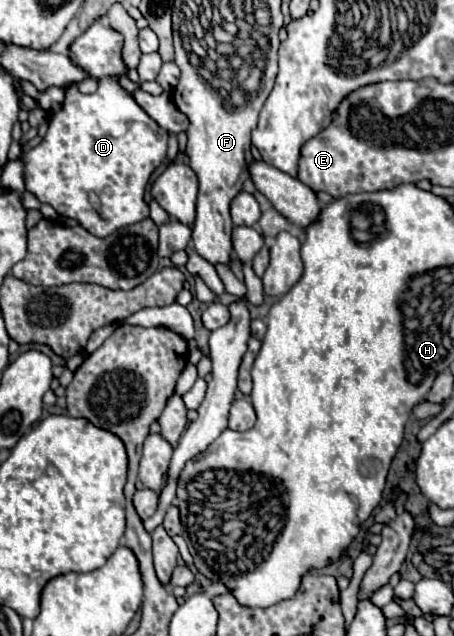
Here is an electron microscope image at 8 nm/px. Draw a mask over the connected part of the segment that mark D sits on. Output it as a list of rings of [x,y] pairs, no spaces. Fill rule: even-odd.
[[[96,19],[82,35],[78,35],[72,43],[70,43],[70,57],[72,57],[72,61],[74,64],[81,67],[89,76],[96,76],[98,79],[98,89],[96,89],[96,93],[92,93],[92,95],[84,95],[84,93],[80,93],[78,91],[78,87],[76,85],[68,85],[66,89],[64,89],[64,101],[62,101],[62,107],[60,107],[60,111],[56,111],[56,113],[52,113],[50,115],[50,119],[48,119],[48,131],[46,131],[46,135],[44,135],[44,139],[42,139],[42,143],[38,145],[38,147],[34,147],[34,149],[30,149],[26,155],[24,155],[24,185],[26,185],[26,189],[28,191],[32,191],[42,203],[48,203],[48,205],[52,205],[60,215],[64,215],[64,217],[72,217],[72,219],[76,219],[80,225],[84,225],[88,231],[92,231],[94,235],[100,238],[107,237],[112,234],[112,231],[116,231],[116,229],[120,229],[120,227],[126,227],[126,225],[132,225],[132,223],[138,223],[138,221],[142,221],[142,219],[146,219],[148,217],[148,205],[144,203],[144,191],[146,191],[146,183],[148,183],[148,179],[150,179],[150,175],[152,175],[152,171],[164,161],[164,157],[166,157],[166,147],[168,147],[168,133],[134,101],[134,97],[118,83],[118,79],[122,77],[122,75],[126,75],[128,73],[128,69],[126,69],[126,63],[122,61],[122,35],[118,33],[118,31],[114,31],[114,29],[110,29],[108,25],[104,25],[102,23],[102,19]],[[90,191],[94,191],[96,195],[98,195],[98,199],[100,199],[100,215],[98,210],[90,203],[88,199],[88,193]]]

